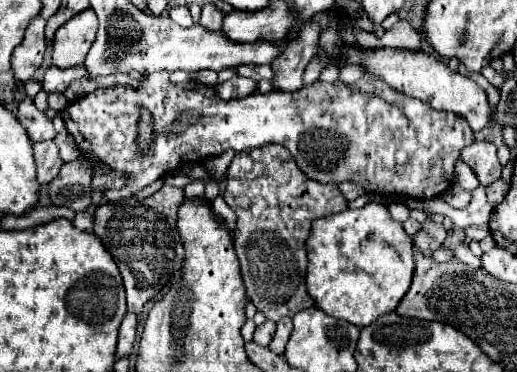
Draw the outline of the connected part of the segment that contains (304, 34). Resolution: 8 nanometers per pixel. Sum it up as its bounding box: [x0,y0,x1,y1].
[271,22,321,90]

